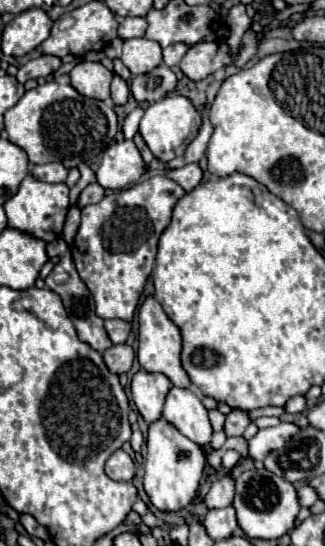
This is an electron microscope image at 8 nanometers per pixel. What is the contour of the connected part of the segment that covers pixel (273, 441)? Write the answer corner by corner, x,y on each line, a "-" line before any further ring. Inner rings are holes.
280,422
274,428
264,428
258,430
258,434
248,442
250,458
254,460
264,460
264,456
272,450
284,448
290,438
294,438
300,432
300,428
292,422

